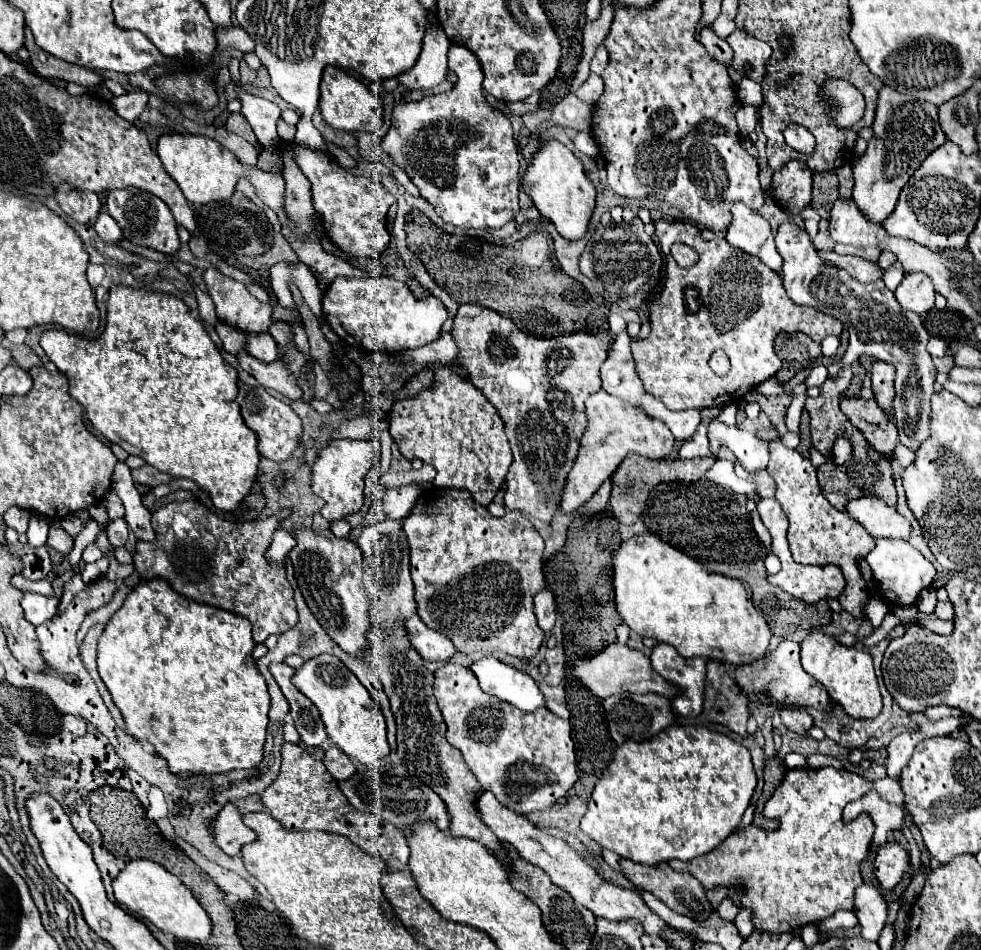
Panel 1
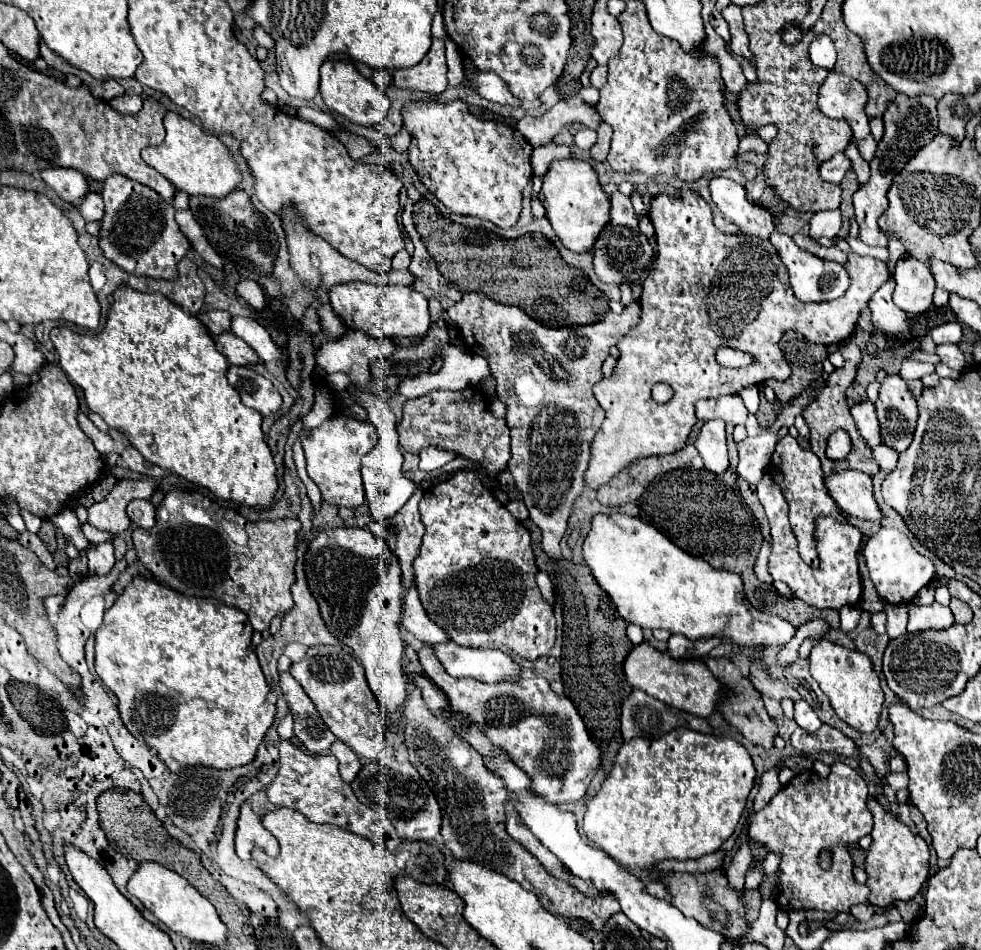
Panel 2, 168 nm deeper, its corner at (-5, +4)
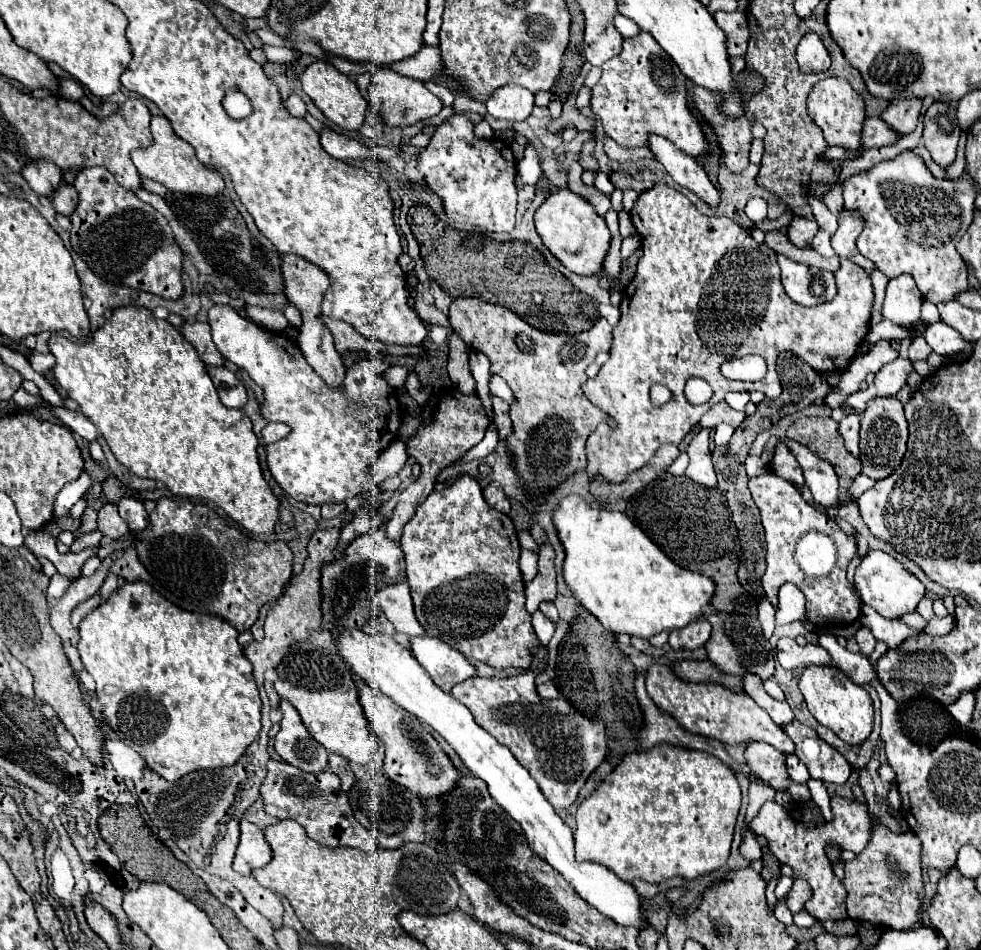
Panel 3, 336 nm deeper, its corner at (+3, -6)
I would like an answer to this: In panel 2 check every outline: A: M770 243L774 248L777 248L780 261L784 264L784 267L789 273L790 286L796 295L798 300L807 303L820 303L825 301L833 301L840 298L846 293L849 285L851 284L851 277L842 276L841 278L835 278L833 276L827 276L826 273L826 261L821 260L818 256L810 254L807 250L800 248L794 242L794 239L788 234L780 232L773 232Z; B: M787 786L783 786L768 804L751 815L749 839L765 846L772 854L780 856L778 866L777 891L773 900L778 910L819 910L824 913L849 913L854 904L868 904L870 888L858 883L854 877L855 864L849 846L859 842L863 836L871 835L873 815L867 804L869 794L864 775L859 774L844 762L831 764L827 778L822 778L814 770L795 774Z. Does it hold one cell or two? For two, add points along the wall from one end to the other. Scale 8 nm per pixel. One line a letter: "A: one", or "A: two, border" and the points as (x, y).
A: one
B: one

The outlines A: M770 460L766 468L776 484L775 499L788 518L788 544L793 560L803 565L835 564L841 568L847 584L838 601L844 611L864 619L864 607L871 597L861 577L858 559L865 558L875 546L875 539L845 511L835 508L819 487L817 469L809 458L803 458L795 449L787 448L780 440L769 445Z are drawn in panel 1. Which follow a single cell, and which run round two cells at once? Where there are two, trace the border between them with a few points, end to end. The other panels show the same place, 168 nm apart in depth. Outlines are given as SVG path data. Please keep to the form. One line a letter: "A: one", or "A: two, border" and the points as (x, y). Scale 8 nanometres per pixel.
A: one

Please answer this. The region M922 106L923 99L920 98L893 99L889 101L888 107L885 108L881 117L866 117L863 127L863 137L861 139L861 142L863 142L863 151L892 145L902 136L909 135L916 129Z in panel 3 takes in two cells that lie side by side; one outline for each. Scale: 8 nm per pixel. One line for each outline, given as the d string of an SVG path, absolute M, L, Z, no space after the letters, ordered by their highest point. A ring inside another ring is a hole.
M920 98L893 99L889 101L881 117L902 137L916 129L922 106L923 99Z
M866 117L863 127L863 151L892 145L901 138L882 117Z

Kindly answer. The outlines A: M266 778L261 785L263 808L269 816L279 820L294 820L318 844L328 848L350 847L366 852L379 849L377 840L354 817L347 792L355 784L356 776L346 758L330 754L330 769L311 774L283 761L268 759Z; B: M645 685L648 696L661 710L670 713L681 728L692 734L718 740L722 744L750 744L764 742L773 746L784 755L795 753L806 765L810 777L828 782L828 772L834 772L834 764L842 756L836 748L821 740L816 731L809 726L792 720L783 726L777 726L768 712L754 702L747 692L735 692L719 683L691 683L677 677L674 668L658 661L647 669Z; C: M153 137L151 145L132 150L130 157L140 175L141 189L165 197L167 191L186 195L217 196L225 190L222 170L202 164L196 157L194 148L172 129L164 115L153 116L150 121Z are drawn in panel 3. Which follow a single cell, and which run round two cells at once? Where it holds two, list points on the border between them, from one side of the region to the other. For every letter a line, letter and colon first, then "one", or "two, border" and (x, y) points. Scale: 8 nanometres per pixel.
A: two, border (330, 769), (339, 779), (340, 787), (346, 793)
B: two, border (780, 727), (795, 745), (795, 752)
C: two, border (140, 175), (161, 183), (167, 190)

